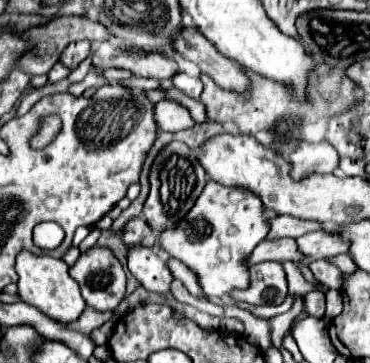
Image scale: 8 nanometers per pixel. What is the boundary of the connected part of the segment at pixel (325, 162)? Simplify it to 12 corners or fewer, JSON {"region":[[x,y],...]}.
{"region":[[298,142],[292,176],[328,174],[338,154],[328,142]]}

